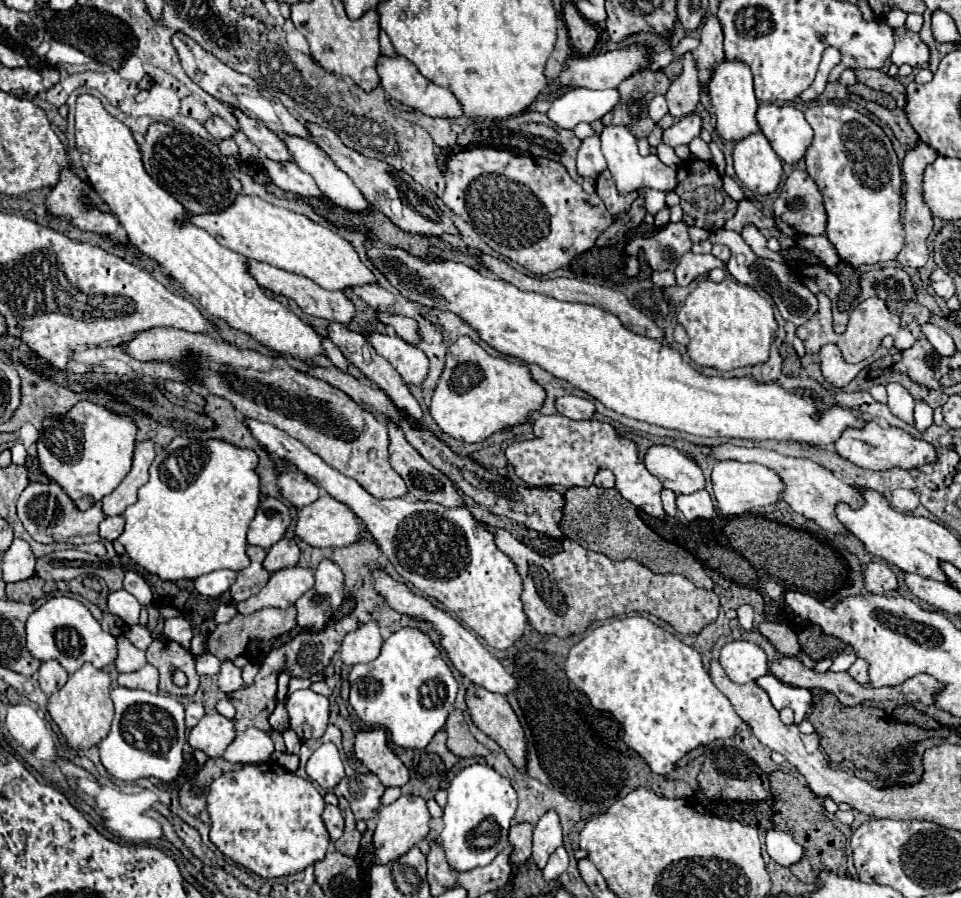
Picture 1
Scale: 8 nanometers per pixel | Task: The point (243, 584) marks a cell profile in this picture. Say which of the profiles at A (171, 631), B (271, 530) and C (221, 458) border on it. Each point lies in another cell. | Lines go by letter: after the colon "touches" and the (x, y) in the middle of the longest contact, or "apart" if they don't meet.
A: apart
B: touches (258, 546)
C: touches (246, 558)

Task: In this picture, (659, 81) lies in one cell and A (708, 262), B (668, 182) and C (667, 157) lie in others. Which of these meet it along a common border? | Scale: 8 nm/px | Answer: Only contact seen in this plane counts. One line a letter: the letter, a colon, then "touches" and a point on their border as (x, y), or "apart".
A: apart
B: touches (620, 124)
C: apart

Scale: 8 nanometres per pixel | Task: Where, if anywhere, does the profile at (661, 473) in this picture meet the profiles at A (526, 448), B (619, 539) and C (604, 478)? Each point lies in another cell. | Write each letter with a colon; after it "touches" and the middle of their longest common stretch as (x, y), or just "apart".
A: touches (652, 474)
B: apart
C: apart

